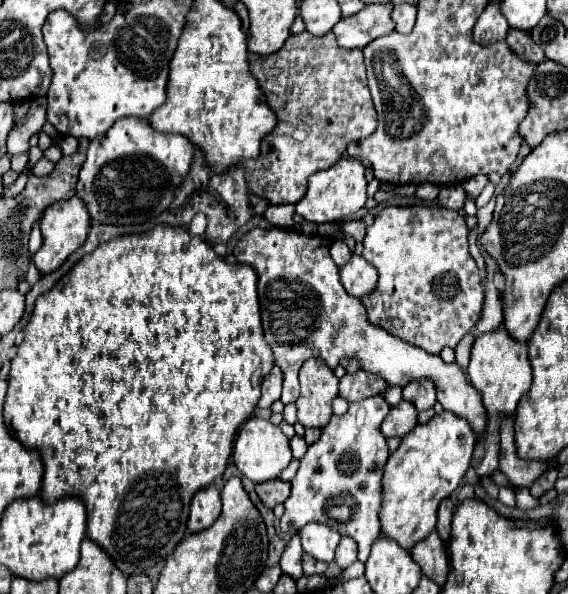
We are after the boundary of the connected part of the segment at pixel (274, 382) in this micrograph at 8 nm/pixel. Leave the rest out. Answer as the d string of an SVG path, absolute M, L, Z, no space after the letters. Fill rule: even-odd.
M273 368L271 374L263 380L261 384L261 398L259 398L259 408L269 408L275 400L281 396L281 384L283 384L283 372L281 368Z

